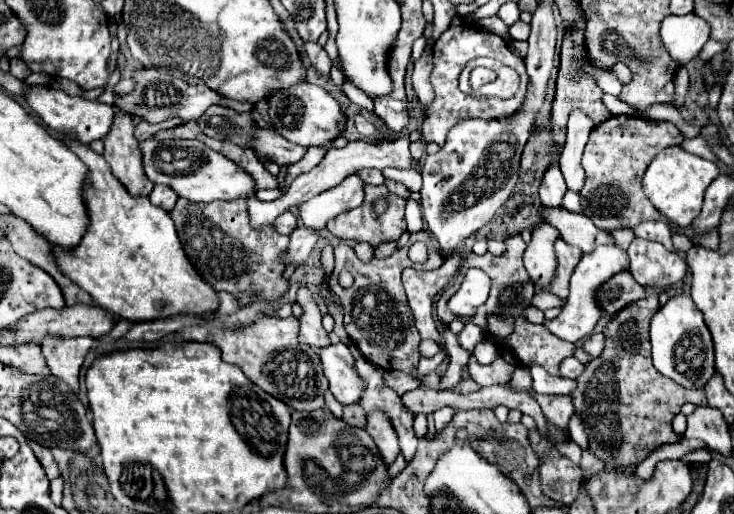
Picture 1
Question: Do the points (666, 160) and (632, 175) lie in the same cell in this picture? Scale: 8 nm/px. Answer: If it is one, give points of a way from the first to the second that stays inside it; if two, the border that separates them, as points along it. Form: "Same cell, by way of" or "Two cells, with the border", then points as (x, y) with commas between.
Two cells, with the border (674, 226), (664, 213), (656, 210), (652, 202), (647, 200), (643, 189), (643, 177), (656, 154), (659, 154), (664, 148), (681, 145)

